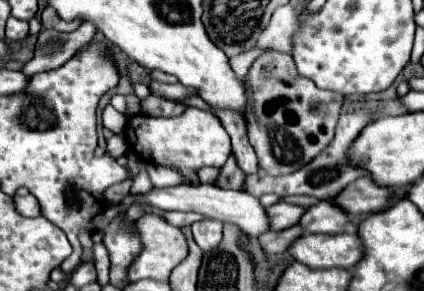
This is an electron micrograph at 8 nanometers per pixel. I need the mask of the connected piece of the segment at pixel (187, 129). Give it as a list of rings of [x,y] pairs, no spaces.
[[[189,107],[187,113],[177,117],[149,117],[143,113],[133,115],[127,119],[123,133],[127,137],[127,143],[137,151],[137,155],[143,157],[143,161],[177,171],[189,185],[199,185],[197,169],[223,167],[231,153],[229,135],[223,129],[221,121],[213,113],[195,107]]]

